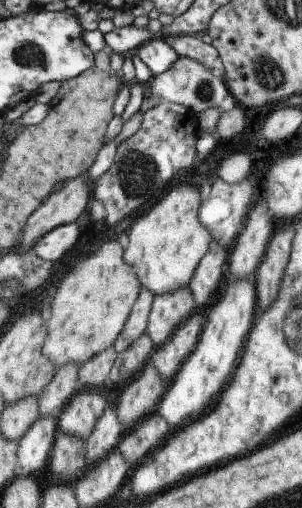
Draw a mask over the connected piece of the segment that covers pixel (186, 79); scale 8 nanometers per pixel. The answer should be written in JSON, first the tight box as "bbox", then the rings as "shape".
{"bbox":[140,56,233,114],"shape":[[[178,56],[175,62],[161,74],[153,76],[149,83],[150,97],[144,99],[140,111],[145,112],[148,109],[154,108],[161,101],[169,101],[170,103],[179,103],[184,107],[190,108],[199,114],[212,106],[219,106],[220,112],[226,111],[233,107],[233,96],[228,91],[224,79],[215,76],[211,69],[205,65],[198,63],[197,59]]]}

